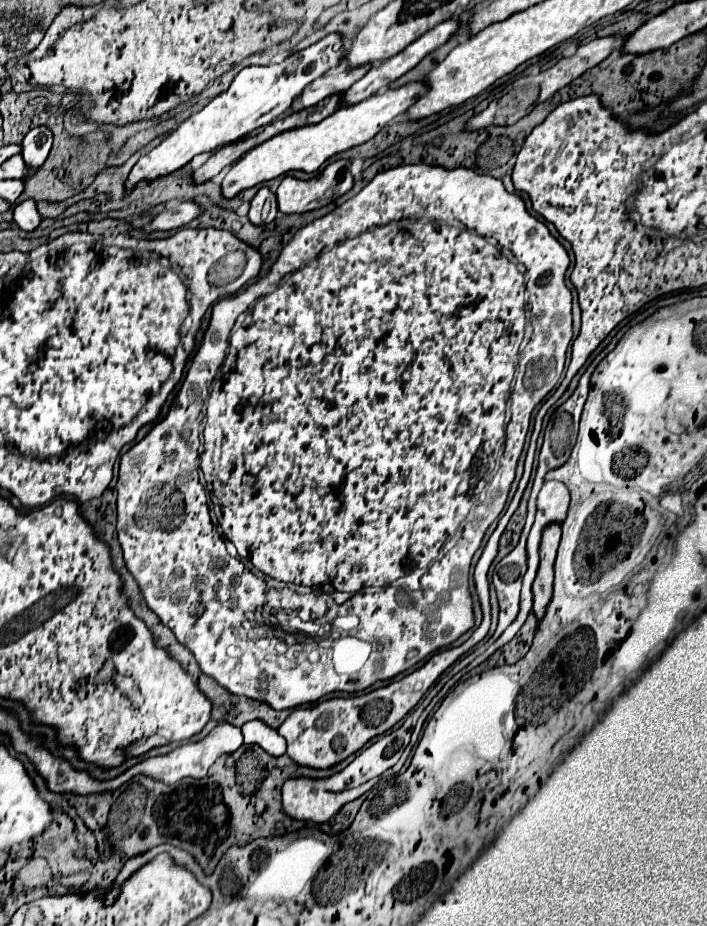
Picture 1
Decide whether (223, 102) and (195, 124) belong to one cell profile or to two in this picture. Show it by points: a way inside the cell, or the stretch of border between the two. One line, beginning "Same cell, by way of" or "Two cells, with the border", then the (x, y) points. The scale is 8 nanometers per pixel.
Same cell, by way of (210, 110)

